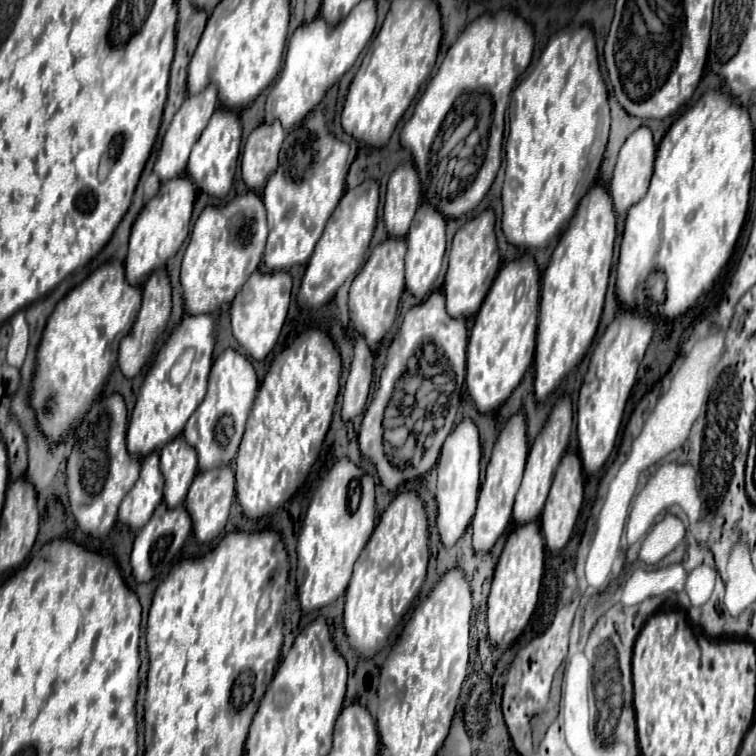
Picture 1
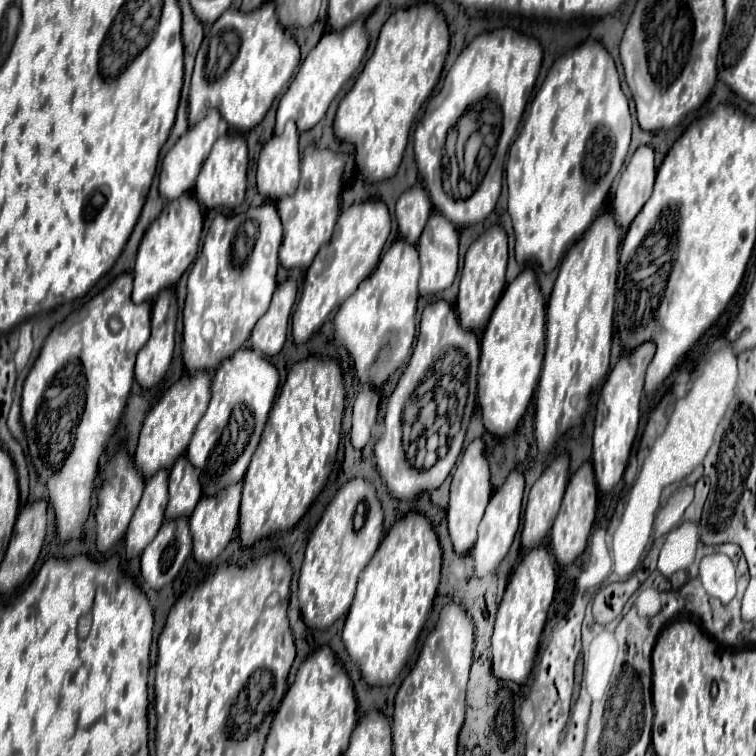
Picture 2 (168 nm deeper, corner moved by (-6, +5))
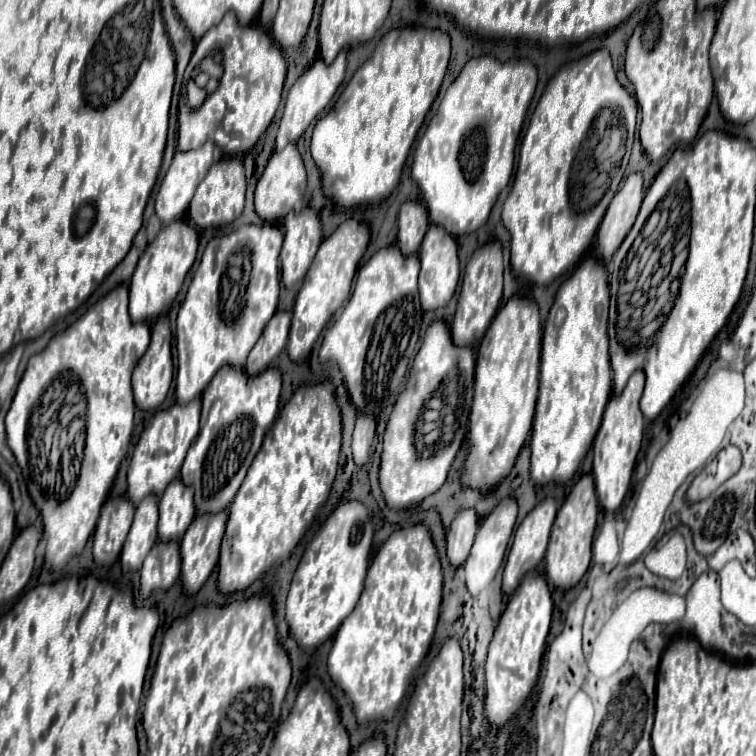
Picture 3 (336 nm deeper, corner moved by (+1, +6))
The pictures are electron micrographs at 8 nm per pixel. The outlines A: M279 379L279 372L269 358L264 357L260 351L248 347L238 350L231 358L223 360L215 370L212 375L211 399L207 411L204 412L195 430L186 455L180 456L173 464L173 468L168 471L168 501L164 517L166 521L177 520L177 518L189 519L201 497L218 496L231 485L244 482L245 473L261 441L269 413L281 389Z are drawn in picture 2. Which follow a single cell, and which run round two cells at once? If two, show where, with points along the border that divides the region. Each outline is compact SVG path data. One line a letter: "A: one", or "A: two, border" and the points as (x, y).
A: two, border (186, 455), (185, 457), (198, 475), (202, 496)

